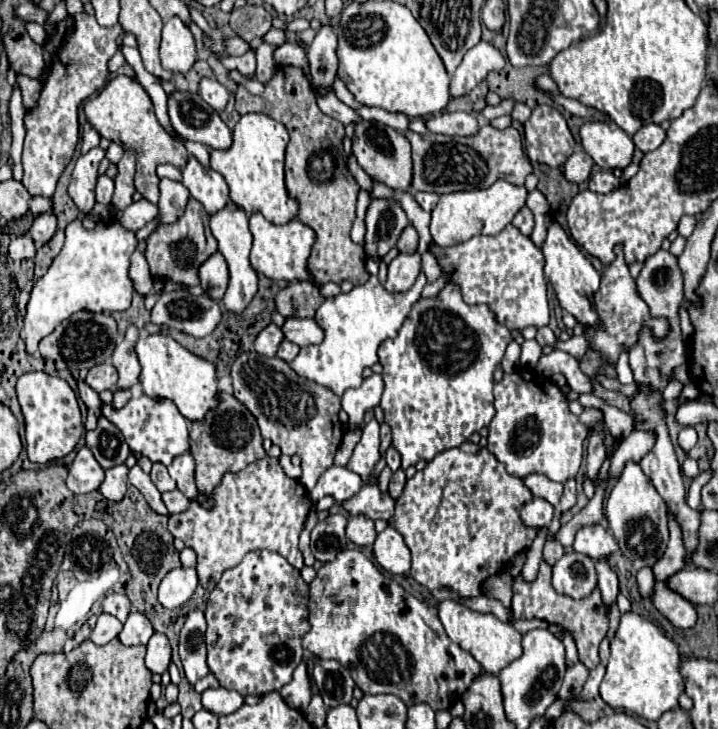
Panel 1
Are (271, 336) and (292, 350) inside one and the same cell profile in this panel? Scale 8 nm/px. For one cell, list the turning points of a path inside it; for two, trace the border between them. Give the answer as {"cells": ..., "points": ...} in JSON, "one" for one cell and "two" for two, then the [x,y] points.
{"cells":"two","points":[[277,356],[279,346],[282,344],[282,341],[285,340]]}

